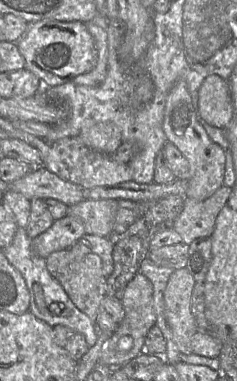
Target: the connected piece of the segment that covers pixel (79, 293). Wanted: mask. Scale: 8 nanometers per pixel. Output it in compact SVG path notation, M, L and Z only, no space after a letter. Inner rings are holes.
M64 249L52 252L45 261L50 275L60 283L76 307L96 323L100 302L106 296L107 277L103 274L101 258L89 253L82 259L75 259L69 249Z

